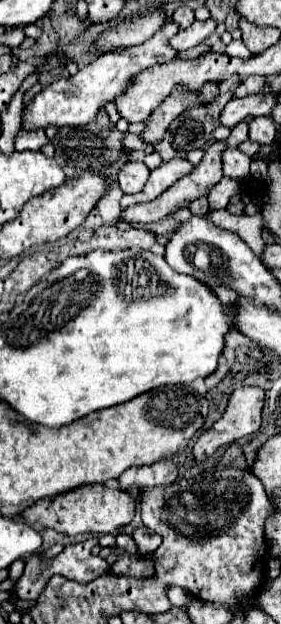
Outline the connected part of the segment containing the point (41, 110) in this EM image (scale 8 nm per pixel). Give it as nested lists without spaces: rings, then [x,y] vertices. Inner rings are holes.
[[[166,21],[148,41],[134,47],[124,47],[116,51],[108,51],[98,55],[94,61],[90,61],[86,67],[82,67],[76,75],[70,75],[66,79],[58,79],[50,83],[46,89],[42,89],[30,103],[24,105],[22,113],[22,129],[34,131],[34,129],[46,129],[46,127],[82,127],[96,119],[98,111],[104,109],[106,103],[118,99],[128,89],[132,77],[142,73],[148,67],[154,67],[158,63],[166,63],[176,59],[178,51],[170,47],[170,39],[180,31],[178,23]]]

